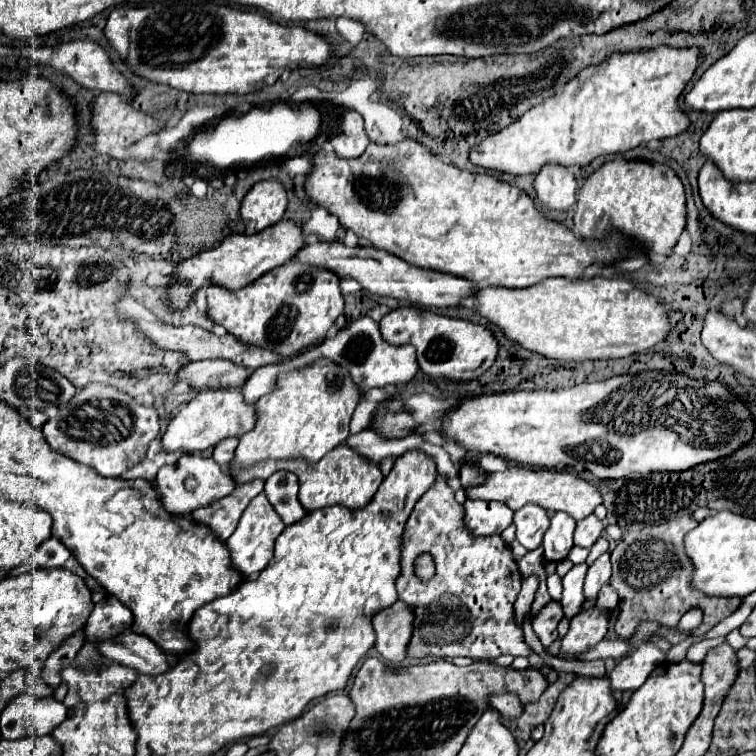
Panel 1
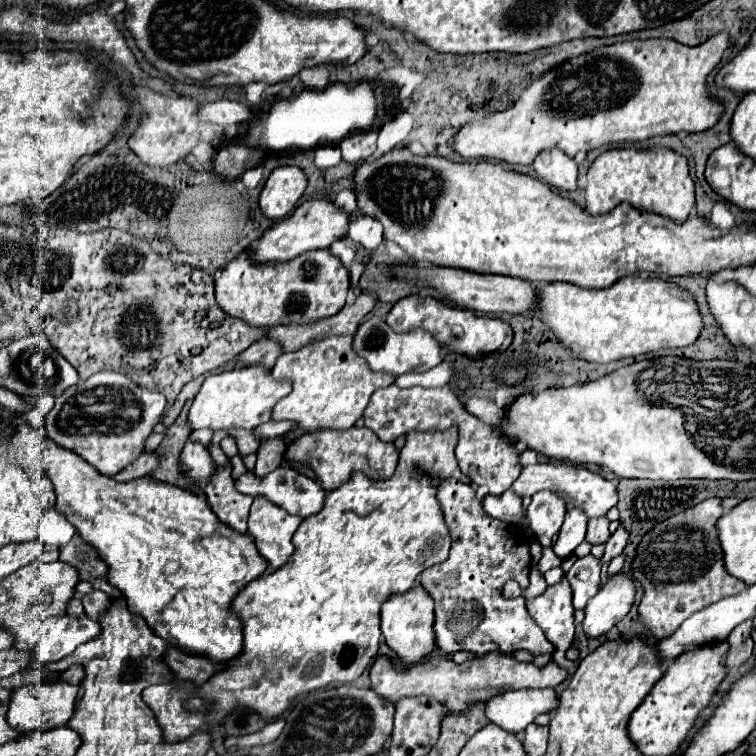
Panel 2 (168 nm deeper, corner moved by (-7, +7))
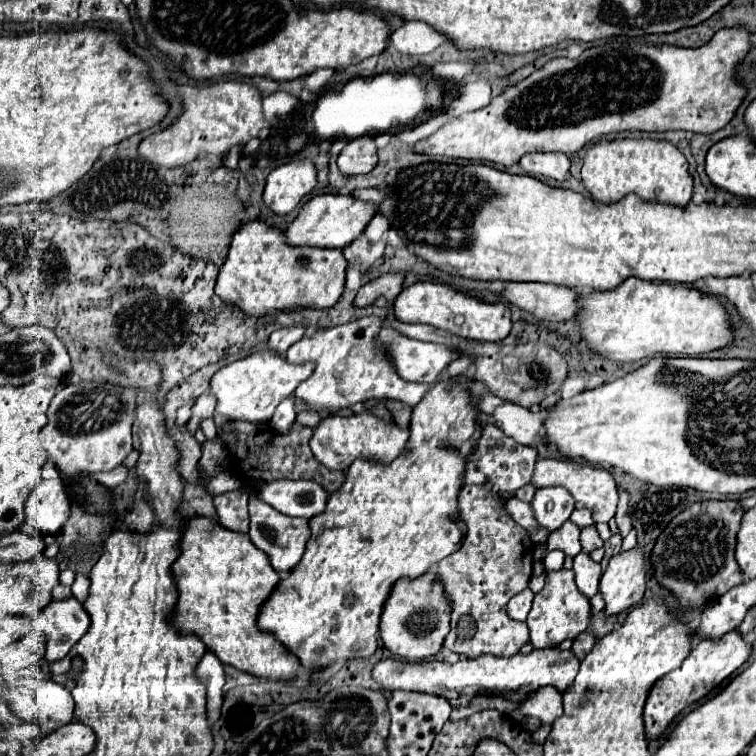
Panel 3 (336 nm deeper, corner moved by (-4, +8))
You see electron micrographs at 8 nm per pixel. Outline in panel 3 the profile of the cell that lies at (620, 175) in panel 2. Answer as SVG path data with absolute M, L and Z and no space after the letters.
M615 139L615 141L601 141L587 149L583 167L581 167L581 179L585 189L591 193L591 197L599 203L615 203L623 199L627 193L635 193L645 201L659 201L669 203L677 207L685 207L691 201L693 191L693 177L689 175L689 165L683 153L667 143L667 141L655 141L655 139Z

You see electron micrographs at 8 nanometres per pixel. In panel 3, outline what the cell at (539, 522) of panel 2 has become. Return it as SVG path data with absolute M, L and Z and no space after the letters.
M547 487L537 489L531 507L537 523L547 531L555 531L569 519L575 509L575 501L563 487Z

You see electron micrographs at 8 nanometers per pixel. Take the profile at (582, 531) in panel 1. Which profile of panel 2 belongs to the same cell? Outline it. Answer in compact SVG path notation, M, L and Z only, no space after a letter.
M592 518L588 522L588 534L586 534L586 542L590 544L606 544L606 540L610 538L608 532L608 518Z

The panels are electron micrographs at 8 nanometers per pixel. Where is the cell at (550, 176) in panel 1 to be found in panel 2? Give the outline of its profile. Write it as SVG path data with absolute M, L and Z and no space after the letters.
M558 148L544 150L536 156L532 168L536 170L538 178L556 190L562 192L572 192L576 190L576 176L578 176L578 166L576 162L560 152Z

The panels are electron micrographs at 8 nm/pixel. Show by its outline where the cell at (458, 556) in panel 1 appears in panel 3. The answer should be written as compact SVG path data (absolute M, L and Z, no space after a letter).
M463 485L459 491L459 519L465 523L467 533L459 551L449 555L447 559L439 561L437 565L437 579L445 589L445 597L451 605L451 631L443 641L443 647L465 655L465 657L479 657L483 653L511 657L519 653L519 649L529 643L529 627L525 621L515 621L507 615L507 603L511 597L527 589L531 579L531 565L533 565L533 541L529 539L527 531L513 523L513 519L499 507L499 499L493 491L487 491L485 485Z

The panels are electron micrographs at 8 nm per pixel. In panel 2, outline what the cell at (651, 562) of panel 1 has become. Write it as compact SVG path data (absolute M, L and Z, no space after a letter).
M708 498L654 526L642 538L632 562L632 578L644 588L638 616L656 638L672 636L694 612L746 588L746 584L730 576L722 564L722 548L716 530L716 522L722 514L722 498Z

